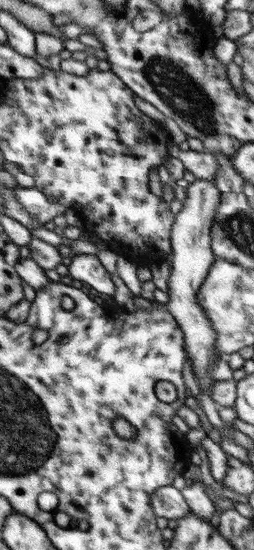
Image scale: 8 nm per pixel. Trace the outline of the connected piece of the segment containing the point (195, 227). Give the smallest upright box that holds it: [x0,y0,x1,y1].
[165,178,221,395]

